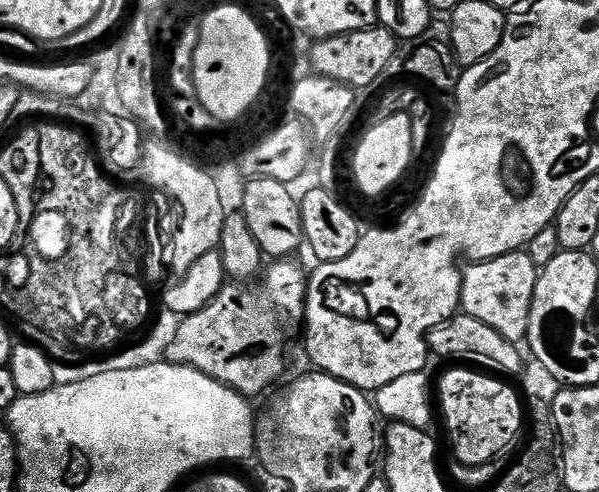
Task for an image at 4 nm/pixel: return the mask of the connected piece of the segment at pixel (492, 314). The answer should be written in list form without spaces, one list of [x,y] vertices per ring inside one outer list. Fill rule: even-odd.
[[[529,251],[509,252],[491,260],[471,263],[469,267],[462,273],[461,311],[472,318],[480,318],[484,326],[492,326],[500,338],[525,341],[540,271],[532,262]]]

